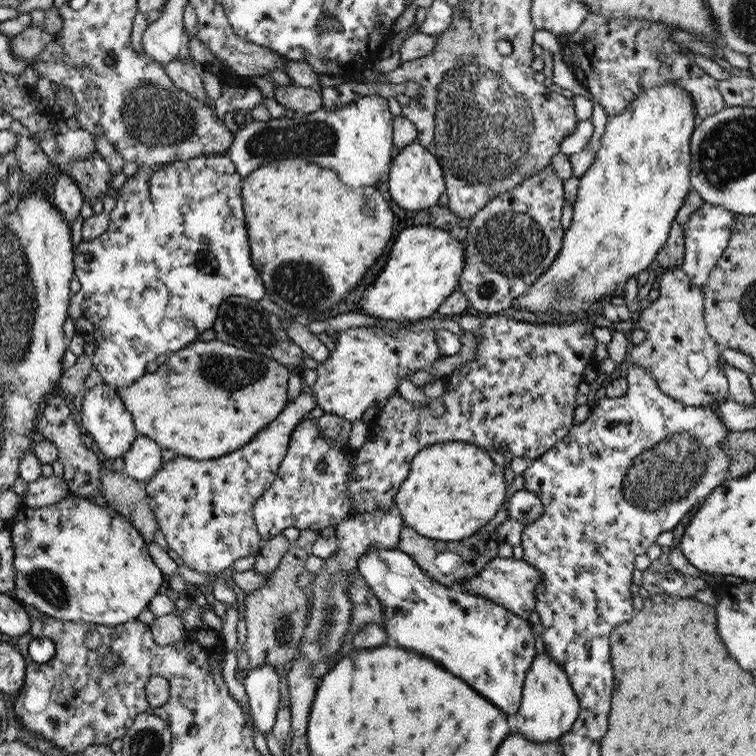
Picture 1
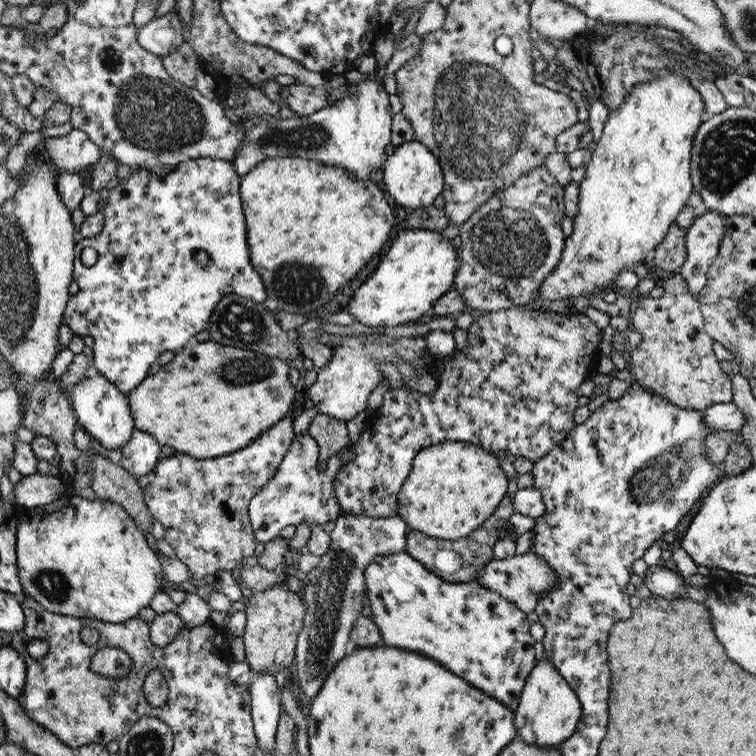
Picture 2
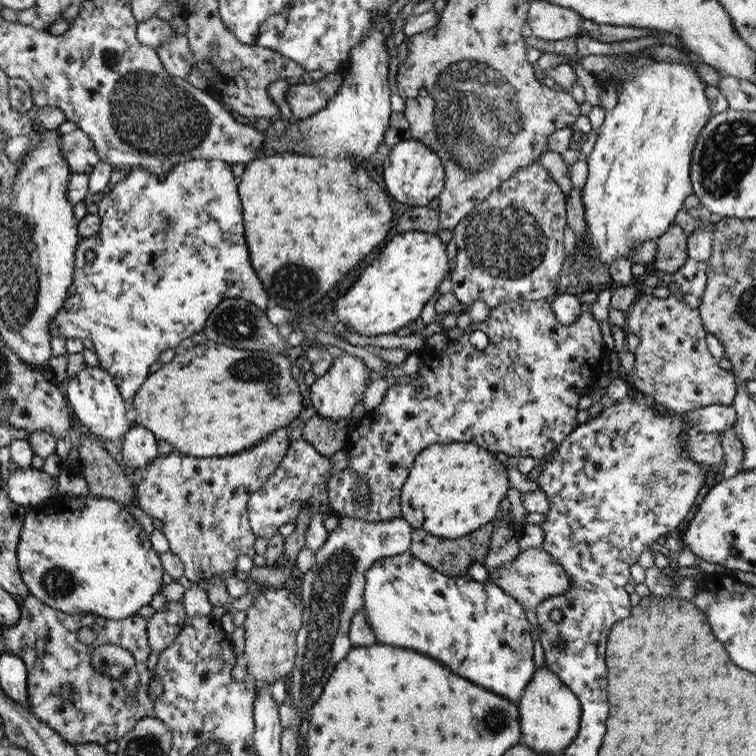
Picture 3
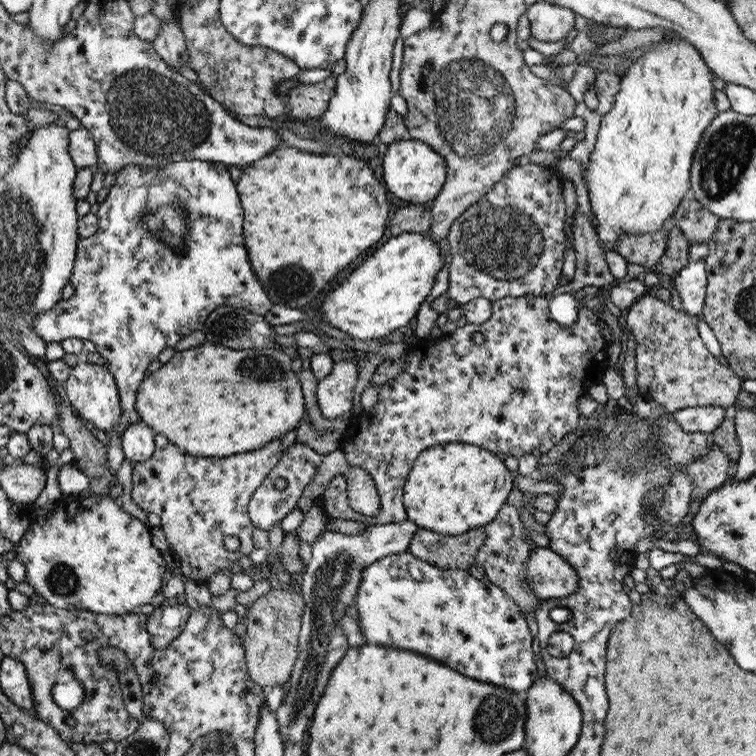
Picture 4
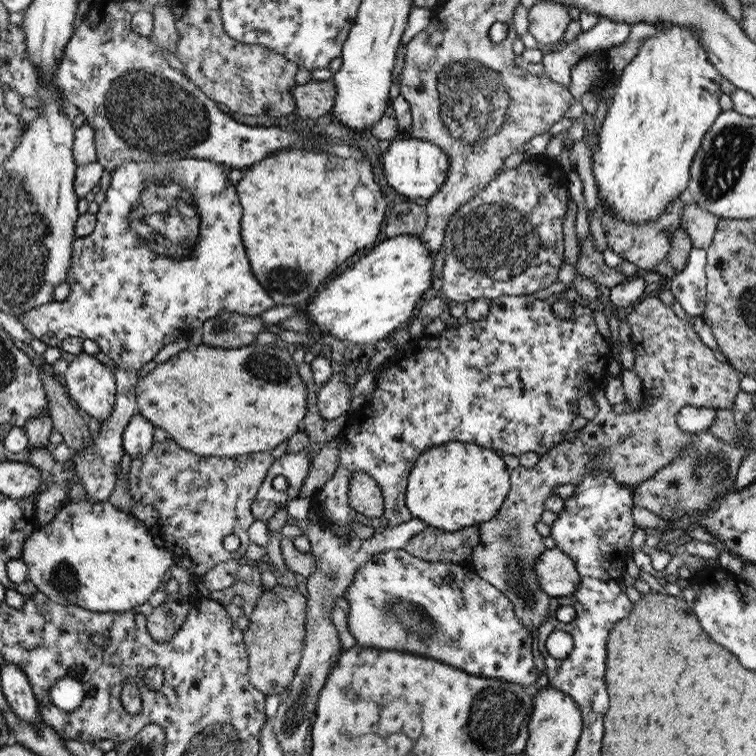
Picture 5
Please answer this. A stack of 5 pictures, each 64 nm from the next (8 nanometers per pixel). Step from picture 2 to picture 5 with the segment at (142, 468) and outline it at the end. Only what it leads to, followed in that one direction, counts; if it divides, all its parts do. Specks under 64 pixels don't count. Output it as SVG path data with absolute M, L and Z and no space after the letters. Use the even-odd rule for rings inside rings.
M137 412L123 432L123 446L131 457L151 452L155 427L143 414Z

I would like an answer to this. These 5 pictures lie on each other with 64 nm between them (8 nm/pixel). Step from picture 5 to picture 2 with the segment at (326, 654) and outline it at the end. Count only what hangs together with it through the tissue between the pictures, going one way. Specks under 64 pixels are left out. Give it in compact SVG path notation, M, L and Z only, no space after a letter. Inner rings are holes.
M342 514L335 524L336 528L330 533L329 549L319 557L317 568L303 575L302 601L306 612L295 648L294 672L295 684L302 690L300 698L304 705L318 694L336 662L350 652L350 633L362 610L363 593L366 590L365 569L377 555L400 553L407 546L409 527L399 515L350 519Z

